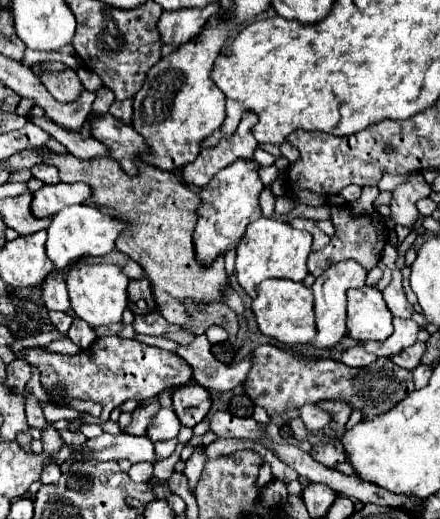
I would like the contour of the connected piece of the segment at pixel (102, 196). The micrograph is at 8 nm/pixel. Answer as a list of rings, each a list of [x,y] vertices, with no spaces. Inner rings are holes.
[[[51,153],[45,157],[45,163],[59,169],[63,183],[83,181],[91,185],[93,195],[87,205],[95,205],[103,213],[111,213],[133,223],[129,233],[123,233],[117,239],[117,249],[121,253],[127,253],[145,269],[145,275],[153,287],[157,307],[167,321],[185,325],[191,317],[185,307],[187,301],[209,305],[223,299],[223,291],[225,287],[229,287],[223,255],[219,255],[211,265],[199,265],[193,249],[193,229],[197,225],[197,209],[201,207],[201,197],[197,197],[197,193],[191,191],[189,185],[179,181],[175,173],[141,163],[139,175],[131,177],[111,157],[81,161],[73,155],[63,157]]]

